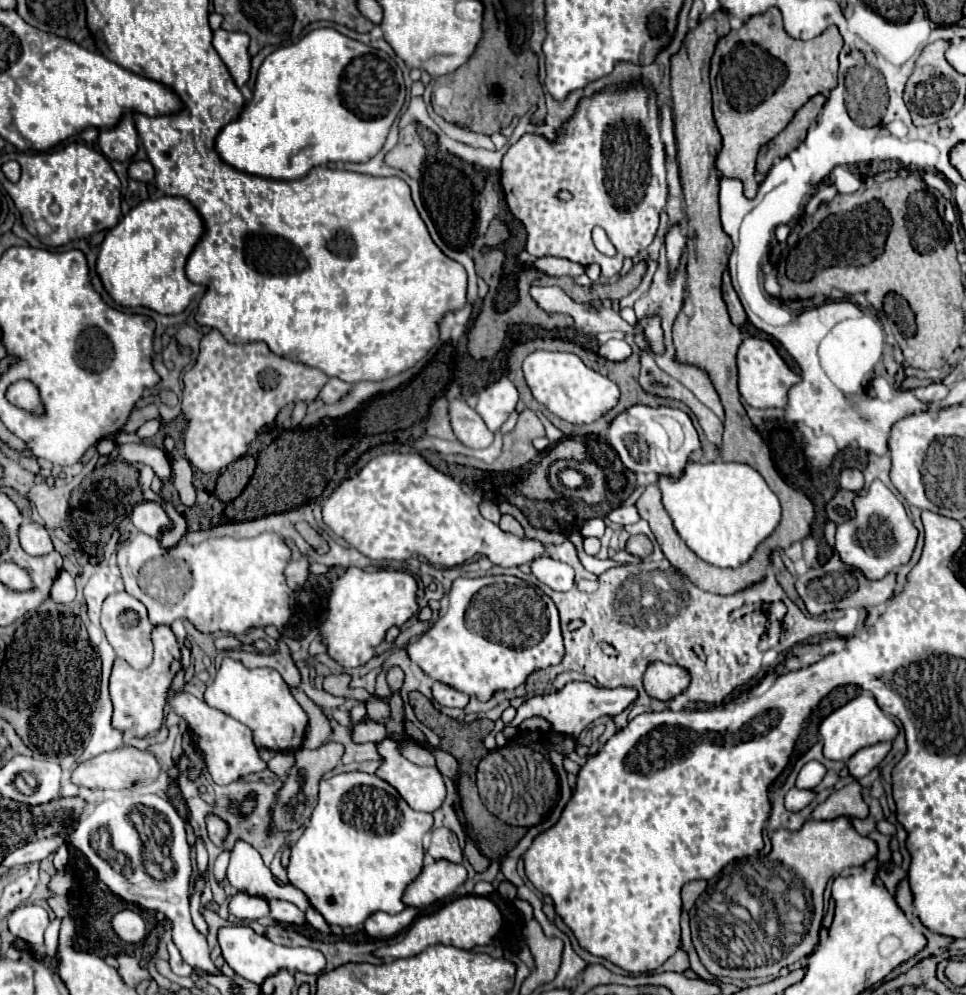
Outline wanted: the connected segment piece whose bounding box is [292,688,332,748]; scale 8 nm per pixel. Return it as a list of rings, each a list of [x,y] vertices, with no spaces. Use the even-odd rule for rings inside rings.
[[[292,688],[292,694],[296,698],[296,702],[306,710],[308,718],[310,718],[310,730],[306,732],[306,748],[320,748],[332,734],[332,726],[328,722],[328,718],[324,716],[324,712],[320,710],[320,706],[316,702],[312,702],[302,690]]]

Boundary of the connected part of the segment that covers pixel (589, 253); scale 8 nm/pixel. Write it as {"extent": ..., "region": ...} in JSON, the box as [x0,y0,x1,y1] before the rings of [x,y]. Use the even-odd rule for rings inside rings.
{"extent":[502,84,668,278],"region":[[[630,84],[626,90],[610,88],[602,94],[586,98],[580,102],[574,118],[564,124],[564,134],[558,136],[556,144],[550,144],[546,138],[536,134],[524,134],[516,144],[508,148],[502,160],[502,188],[506,194],[506,202],[512,214],[522,220],[528,232],[526,250],[532,256],[560,256],[572,262],[596,262],[602,268],[602,276],[610,278],[622,270],[626,258],[634,258],[640,250],[644,250],[656,236],[658,230],[658,216],[666,206],[668,198],[668,182],[666,182],[666,152],[660,140],[660,122],[658,122],[658,108],[654,92],[648,90],[644,84],[634,86]],[[628,124],[624,130],[614,130],[610,134],[610,150],[606,150],[606,170],[604,170],[604,142],[610,128]],[[608,162],[618,162],[618,170],[614,174],[608,168]],[[606,172],[610,174],[610,190],[614,190],[614,198],[618,198],[620,206],[612,198],[610,190],[606,188]],[[568,190],[572,194],[570,200],[560,200],[558,192]],[[600,226],[606,230],[610,242],[616,248],[616,256],[604,256],[590,244],[590,230]]]}

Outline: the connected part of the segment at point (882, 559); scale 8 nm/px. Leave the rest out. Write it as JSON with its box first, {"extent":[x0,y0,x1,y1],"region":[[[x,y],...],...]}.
{"extent":[834,480,918,580],"region":[[[874,480],[868,492],[858,494],[854,498],[854,510],[856,516],[836,528],[834,540],[836,552],[846,566],[858,568],[868,580],[880,580],[888,572],[896,570],[898,566],[910,560],[916,546],[918,530],[908,518],[902,502],[892,494],[892,490],[884,482]]]}

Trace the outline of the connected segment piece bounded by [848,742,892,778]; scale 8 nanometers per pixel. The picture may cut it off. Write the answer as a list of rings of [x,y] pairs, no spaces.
[[[880,742],[880,744],[866,746],[866,748],[858,750],[858,752],[848,760],[850,774],[856,776],[856,778],[866,776],[870,770],[874,770],[874,768],[886,758],[886,754],[890,752],[890,748],[892,748],[892,742]]]

